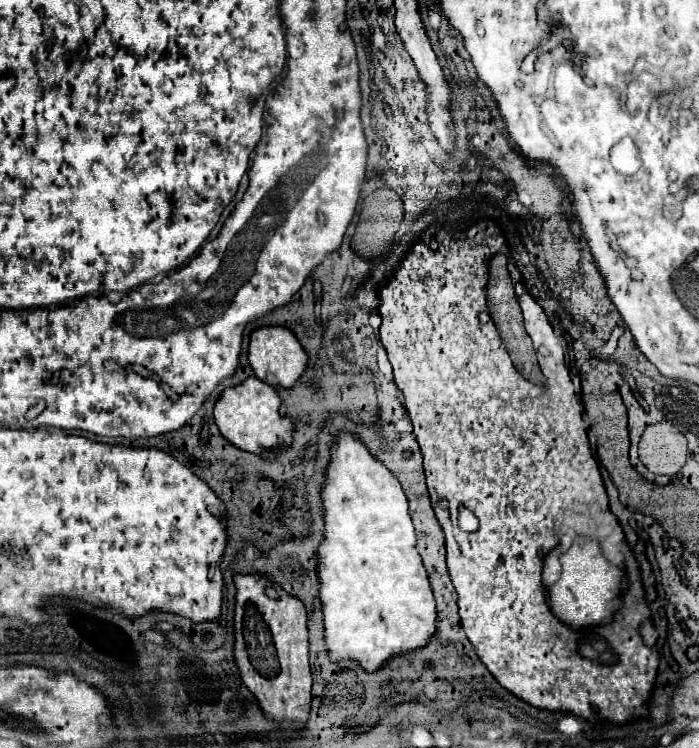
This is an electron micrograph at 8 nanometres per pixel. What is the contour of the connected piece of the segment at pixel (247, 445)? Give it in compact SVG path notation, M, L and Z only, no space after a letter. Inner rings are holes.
M249 376L243 384L235 386L235 388L227 388L221 398L217 400L215 404L215 424L219 426L221 434L231 442L235 444L237 448L245 450L245 452L251 452L251 454L261 454L263 450L271 450L275 446L279 446L279 442L283 440L283 444L291 444L291 436L295 432L295 426L293 426L293 420L289 416L281 416L279 414L279 406L281 406L281 400L279 400L279 394L275 392L273 386L257 380L255 376Z

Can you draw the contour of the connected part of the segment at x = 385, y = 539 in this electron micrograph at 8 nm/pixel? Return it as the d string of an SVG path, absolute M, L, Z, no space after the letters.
M349 432L337 436L323 484L325 540L319 546L321 604L325 616L325 648L331 662L355 660L365 672L377 672L395 656L429 644L437 626L437 606L429 576L417 552L415 526L399 480Z

